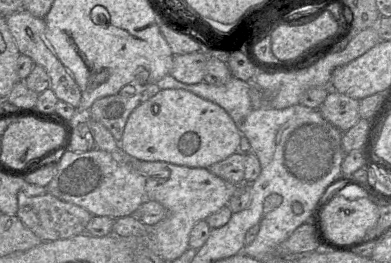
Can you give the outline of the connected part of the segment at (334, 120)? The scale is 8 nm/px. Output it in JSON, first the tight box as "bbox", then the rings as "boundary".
{"bbox":[318,90,360,132],"boundary":[[[334,90],[329,91],[318,110],[326,121],[342,132],[348,131],[360,119],[359,100]]]}

